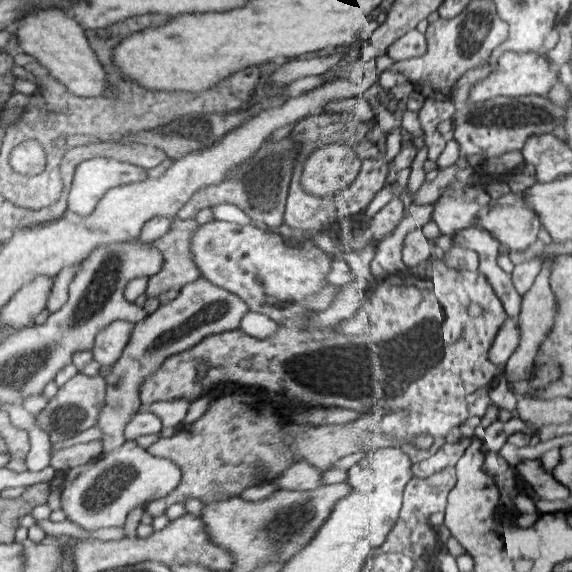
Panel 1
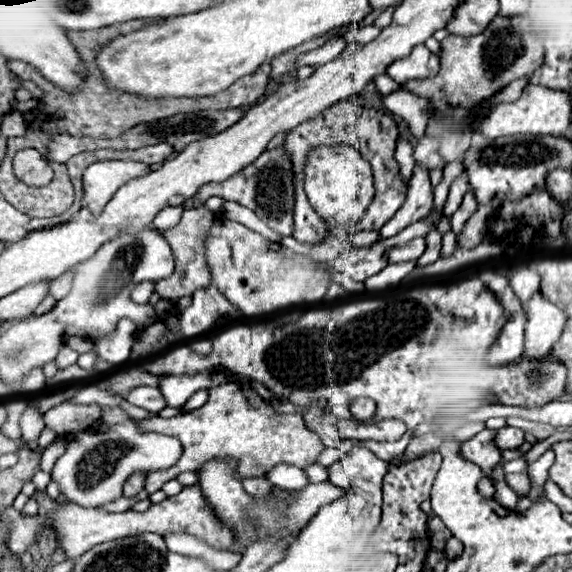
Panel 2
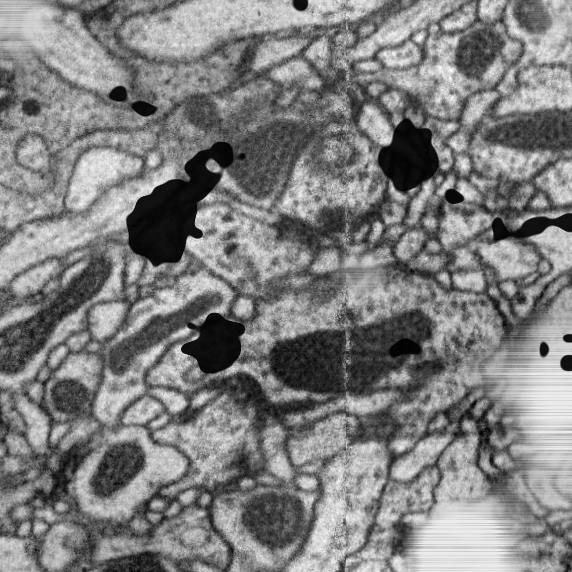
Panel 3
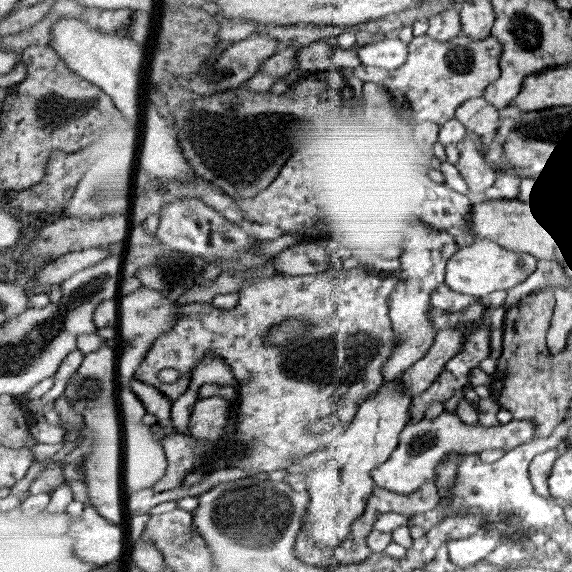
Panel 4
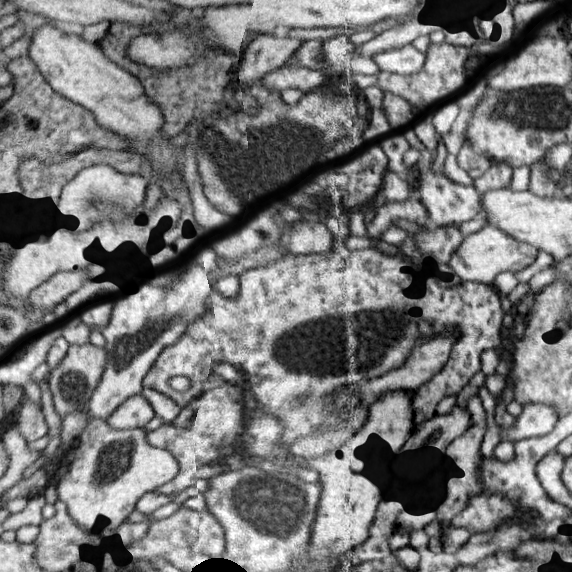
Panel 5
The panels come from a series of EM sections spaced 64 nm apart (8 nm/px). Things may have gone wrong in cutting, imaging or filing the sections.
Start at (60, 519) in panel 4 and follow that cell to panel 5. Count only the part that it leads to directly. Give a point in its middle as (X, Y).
(27, 534)

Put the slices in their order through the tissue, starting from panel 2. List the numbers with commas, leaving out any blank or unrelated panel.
2, 1, 3, 5, 4

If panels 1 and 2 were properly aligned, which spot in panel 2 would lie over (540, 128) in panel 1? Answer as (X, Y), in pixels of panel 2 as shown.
(567, 169)

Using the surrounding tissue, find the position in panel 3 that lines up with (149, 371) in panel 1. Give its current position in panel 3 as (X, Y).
(149, 355)

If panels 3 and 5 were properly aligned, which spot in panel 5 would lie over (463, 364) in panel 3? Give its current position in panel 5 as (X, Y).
(466, 350)

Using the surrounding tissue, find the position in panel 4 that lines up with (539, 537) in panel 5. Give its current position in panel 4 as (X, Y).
(525, 540)

